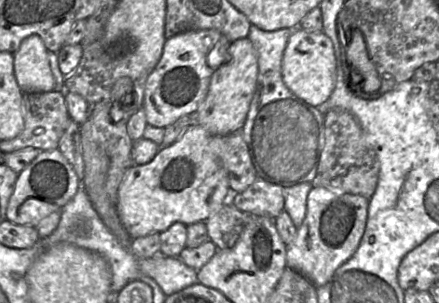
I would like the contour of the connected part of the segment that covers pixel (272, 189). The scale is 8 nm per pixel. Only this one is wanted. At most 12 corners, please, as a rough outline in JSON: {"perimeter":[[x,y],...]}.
{"perimeter":[[257,175],[237,194],[241,212],[276,219],[284,210],[282,189]]}

